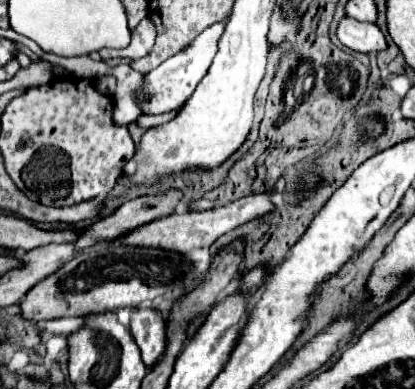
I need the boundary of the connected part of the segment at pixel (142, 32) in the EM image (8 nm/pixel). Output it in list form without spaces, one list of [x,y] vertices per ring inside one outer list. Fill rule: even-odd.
[[[149,16],[145,17],[131,32],[131,42],[122,50],[101,49],[99,55],[103,59],[129,58],[137,60],[144,57],[153,48],[157,32]]]

